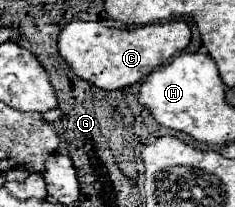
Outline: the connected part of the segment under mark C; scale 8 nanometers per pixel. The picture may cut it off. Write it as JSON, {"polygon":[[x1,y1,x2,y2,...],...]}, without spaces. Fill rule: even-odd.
{"polygon":[[71,20,63,26,57,38,57,46,61,58,79,78,101,90,119,90,135,82,143,82,155,68,163,66,177,52,185,50,189,40,191,30,181,20,165,24,147,24,133,30,107,28,101,22]]}

